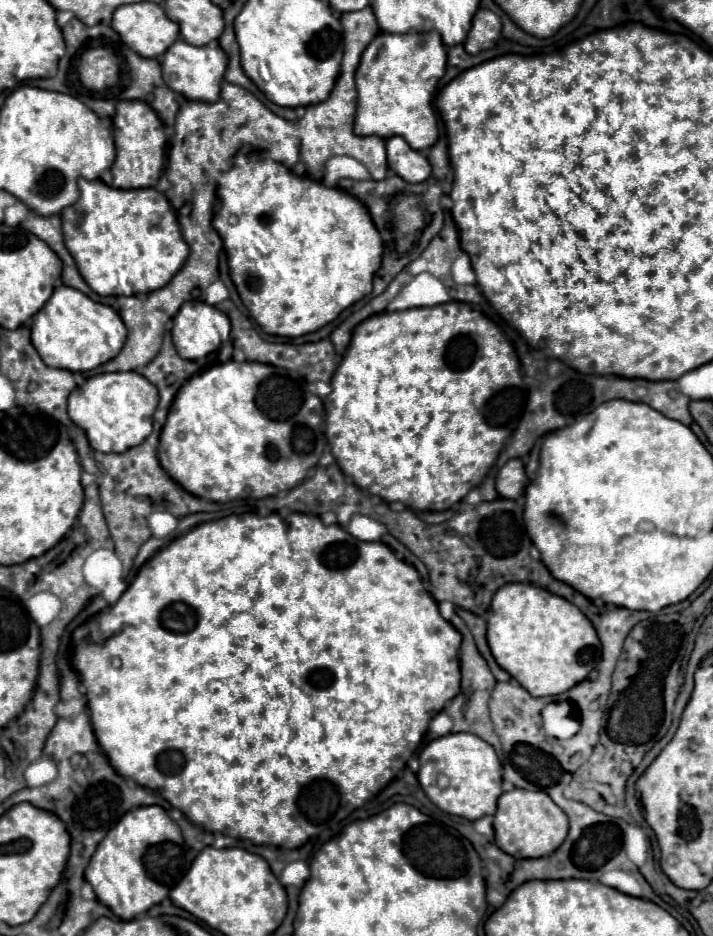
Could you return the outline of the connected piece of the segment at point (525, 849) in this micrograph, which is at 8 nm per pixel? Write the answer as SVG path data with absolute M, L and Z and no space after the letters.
M514 788L498 798L494 830L496 830L496 846L506 854L514 858L542 858L562 846L568 834L568 818L564 810L556 806L546 792Z

